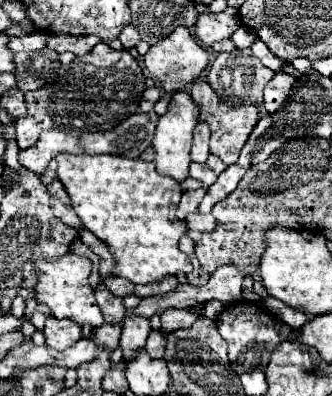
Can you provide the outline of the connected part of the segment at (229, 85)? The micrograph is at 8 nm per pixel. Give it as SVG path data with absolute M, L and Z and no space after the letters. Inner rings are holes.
M232 50L232 52L222 52L216 56L212 66L208 68L208 84L220 94L222 102L226 104L260 104L262 102L262 90L264 86L272 80L274 72L262 62L252 56L252 52L246 50Z

